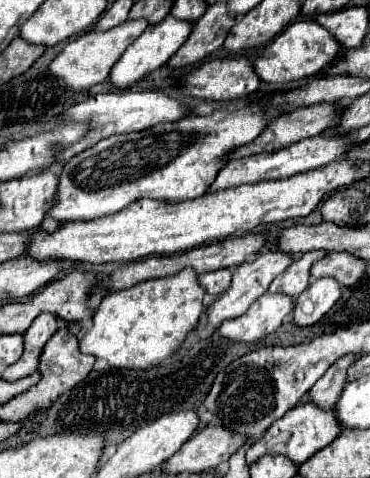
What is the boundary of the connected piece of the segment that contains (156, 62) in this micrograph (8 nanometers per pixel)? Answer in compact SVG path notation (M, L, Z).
M166 17L164 21L160 21L158 25L150 25L144 29L144 33L122 53L122 57L114 63L110 75L108 75L108 81L112 87L116 89L128 89L132 87L134 83L138 83L140 79L144 79L146 75L150 75L152 71L160 69L178 49L180 45L188 39L190 35L190 29L192 29L192 23L188 21L180 21L180 19L174 19L174 17Z

